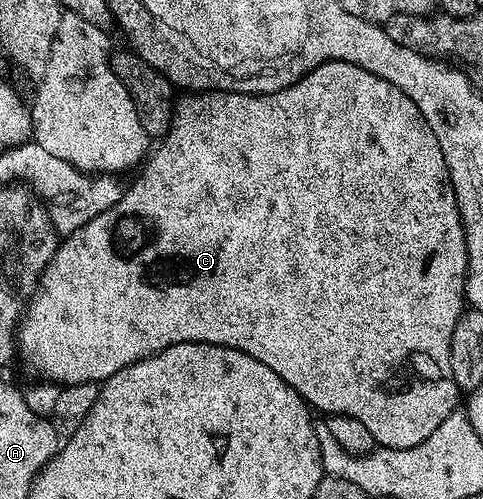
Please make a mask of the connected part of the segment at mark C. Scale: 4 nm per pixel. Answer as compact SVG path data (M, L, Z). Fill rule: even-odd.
M326 62L317 68L313 68L307 74L302 74L299 79L291 86L286 86L283 90L278 90L275 94L233 94L225 90L213 90L210 92L195 92L191 98L180 97L175 104L175 115L171 121L171 130L158 143L159 146L150 151L149 157L142 163L139 175L135 178L132 186L128 185L123 191L121 200L109 208L109 212L101 212L101 216L93 216L85 228L77 228L77 232L66 235L60 241L55 255L49 260L49 264L43 273L35 294L31 301L27 303L27 309L20 321L17 331L17 350L23 358L39 374L44 374L51 382L59 382L60 387L72 386L73 384L85 384L93 382L102 384L111 378L121 368L129 368L129 364L137 364L173 344L182 342L208 342L218 346L228 346L237 348L245 352L245 356L253 356L253 360L261 360L265 368L273 368L289 388L293 388L303 397L304 402L312 411L320 410L323 416L333 414L343 414L347 419L355 419L365 424L365 428L372 433L376 443L380 447L389 450L400 450L401 448L413 448L421 444L433 432L437 432L439 425L450 416L456 413L461 397L458 384L453 380L453 372L449 364L449 348L451 347L451 337L453 328L457 324L459 317L463 315L465 309L465 295L467 293L467 237L463 231L463 221L457 208L457 196L449 176L449 168L445 164L445 156L441 152L441 144L437 144L437 136L433 136L433 128L421 116L421 108L401 92L389 80L381 80L373 72L361 68L357 64L348 62Z

